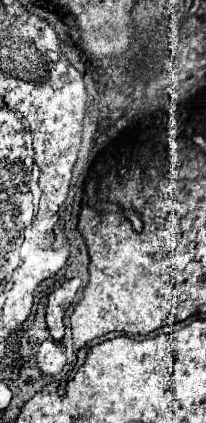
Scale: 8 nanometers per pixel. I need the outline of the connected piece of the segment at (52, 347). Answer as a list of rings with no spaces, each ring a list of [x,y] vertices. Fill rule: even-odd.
[[[53,339],[43,341],[43,373],[55,375],[61,371],[63,365],[65,365],[63,349]]]

